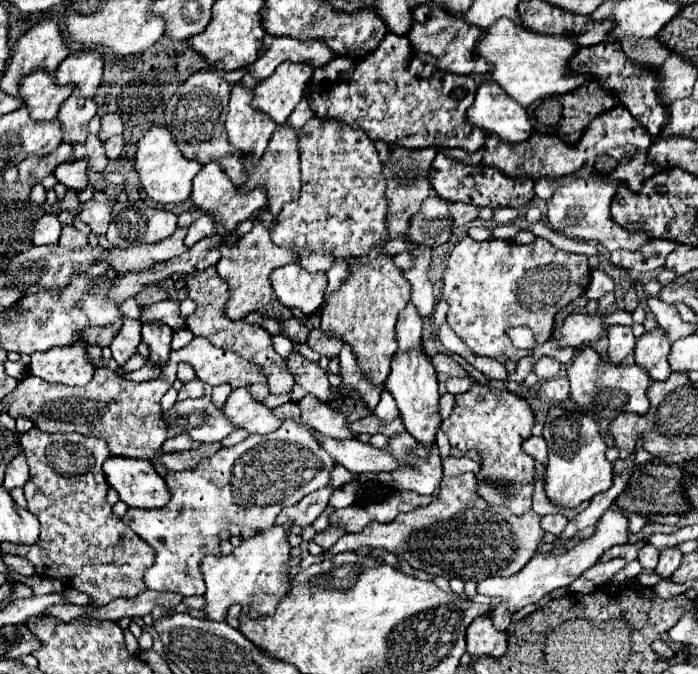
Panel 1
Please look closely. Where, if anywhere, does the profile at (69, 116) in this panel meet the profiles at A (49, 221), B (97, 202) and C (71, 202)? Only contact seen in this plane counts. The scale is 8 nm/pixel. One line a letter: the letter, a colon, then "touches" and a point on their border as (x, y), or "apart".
A: apart
B: apart
C: apart

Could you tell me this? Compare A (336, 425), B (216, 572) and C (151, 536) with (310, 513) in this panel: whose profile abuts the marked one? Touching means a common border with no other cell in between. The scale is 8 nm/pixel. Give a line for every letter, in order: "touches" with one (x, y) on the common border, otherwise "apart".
A: apart
B: touches (284, 524)
C: touches (297, 502)

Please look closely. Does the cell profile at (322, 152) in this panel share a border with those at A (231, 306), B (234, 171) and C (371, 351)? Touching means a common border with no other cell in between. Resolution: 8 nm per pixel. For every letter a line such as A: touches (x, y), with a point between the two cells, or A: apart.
A: touches (281, 246)
B: apart
C: touches (368, 253)

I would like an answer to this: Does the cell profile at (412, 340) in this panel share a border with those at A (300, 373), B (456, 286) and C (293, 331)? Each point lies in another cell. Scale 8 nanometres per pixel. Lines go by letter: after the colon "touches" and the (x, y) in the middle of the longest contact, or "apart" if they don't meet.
A: apart
B: apart
C: apart

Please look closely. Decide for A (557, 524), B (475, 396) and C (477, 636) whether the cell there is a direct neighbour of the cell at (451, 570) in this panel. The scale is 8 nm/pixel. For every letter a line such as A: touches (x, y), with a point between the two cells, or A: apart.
A: touches (541, 526)
B: touches (497, 505)
C: apart

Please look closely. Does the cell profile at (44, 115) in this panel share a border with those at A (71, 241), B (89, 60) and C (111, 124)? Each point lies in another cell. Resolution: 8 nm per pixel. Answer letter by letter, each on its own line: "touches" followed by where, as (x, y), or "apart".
A: apart
B: touches (61, 85)
C: apart

